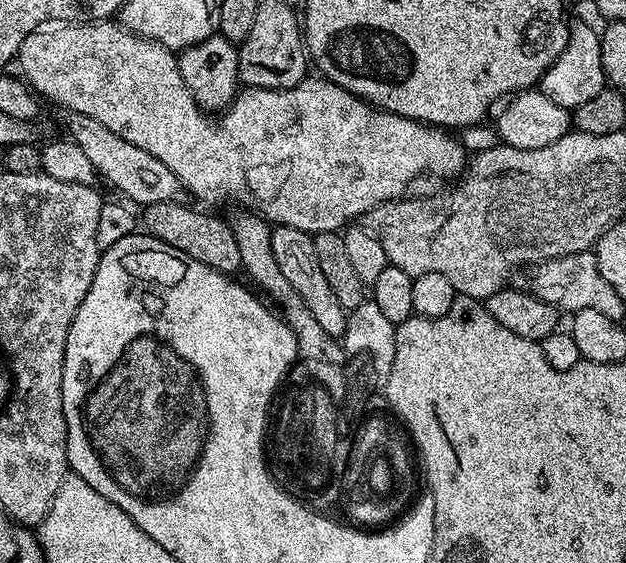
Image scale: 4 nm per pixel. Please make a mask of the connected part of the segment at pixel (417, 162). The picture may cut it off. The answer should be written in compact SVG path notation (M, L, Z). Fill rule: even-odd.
M113 19L88 23L57 23L52 27L36 29L34 33L27 35L27 39L23 39L23 47L19 54L20 61L22 69L20 72L34 93L40 95L44 100L46 97L47 100L63 106L63 109L89 115L91 119L103 123L108 130L115 132L120 138L127 139L129 143L135 143L136 146L145 147L149 154L155 155L157 159L162 160L171 171L176 173L180 182L185 185L186 190L192 196L194 193L201 201L213 201L216 197L221 196L230 197L233 201L241 201L237 203L245 207L252 206L251 203L254 201L257 204L254 205L256 212L274 226L299 227L299 231L310 235L336 233L344 230L347 223L353 223L364 218L365 214L370 213L376 205L381 205L384 201L404 198L412 190L409 188L416 181L423 180L424 177L434 177L437 181L443 180L444 177L457 179L467 169L466 149L456 136L450 135L444 128L413 121L410 117L400 117L398 113L380 111L372 107L369 102L362 101L355 94L348 93L346 89L339 87L335 82L324 79L316 79L317 81L306 79L290 89L242 88L233 104L220 114L219 120L221 122L217 122L217 119L198 107L191 91L185 86L183 75L179 75L174 50L163 47L157 41L152 41L146 37L137 37L130 29L125 28L124 25Z

